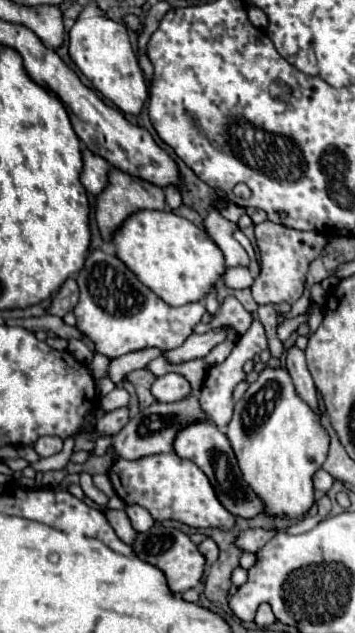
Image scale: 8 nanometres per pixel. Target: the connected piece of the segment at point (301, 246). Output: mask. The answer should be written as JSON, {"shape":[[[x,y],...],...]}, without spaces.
{"shape":[[[271,220],[261,222],[255,226],[255,238],[261,252],[261,274],[255,278],[251,286],[253,298],[257,304],[281,304],[281,302],[295,302],[301,298],[305,288],[305,276],[311,260],[323,248],[325,236],[319,232],[301,232],[287,228],[283,224],[275,224]]]}

